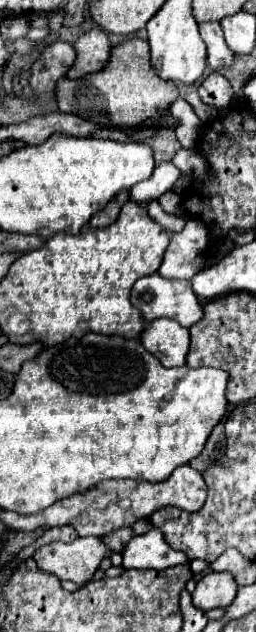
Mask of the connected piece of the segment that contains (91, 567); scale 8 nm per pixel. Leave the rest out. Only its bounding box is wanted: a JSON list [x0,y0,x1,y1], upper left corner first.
[35,538,107,586]

